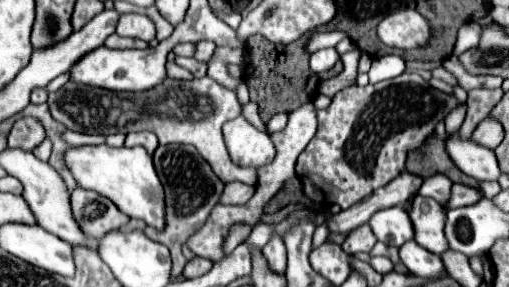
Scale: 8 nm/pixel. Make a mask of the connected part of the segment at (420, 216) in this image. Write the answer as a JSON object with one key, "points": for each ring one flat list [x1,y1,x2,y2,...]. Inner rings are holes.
{"points":[[415,196,413,208,409,212,409,218,415,226,415,242,423,246,425,250,441,256,449,250,447,238,445,238,445,208,433,200]]}

